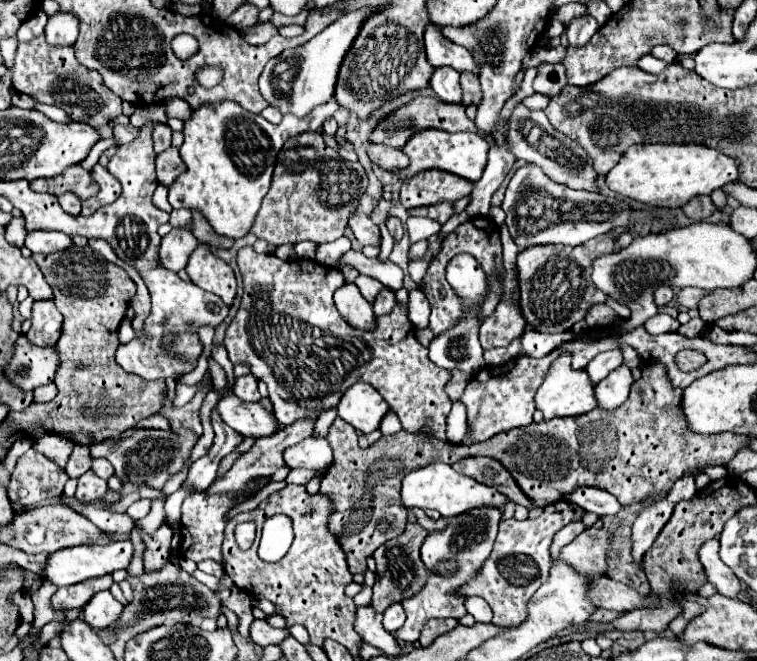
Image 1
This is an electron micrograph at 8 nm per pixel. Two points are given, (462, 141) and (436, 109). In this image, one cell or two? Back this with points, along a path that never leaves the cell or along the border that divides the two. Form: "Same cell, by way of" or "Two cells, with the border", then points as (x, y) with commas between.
Two cells, with the border (400, 149), (406, 144), (413, 133), (424, 128), (439, 128), (440, 130), (453, 133), (475, 132), (488, 137)

